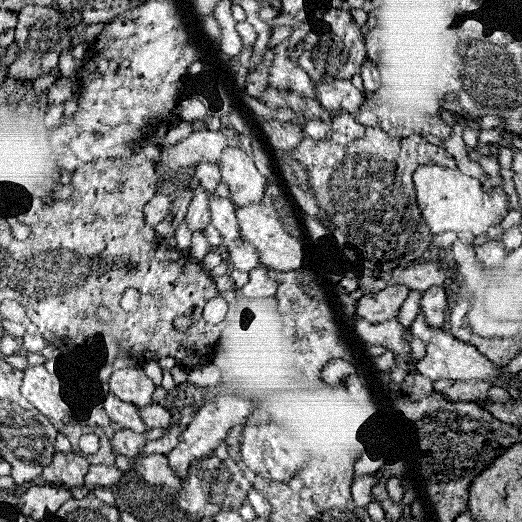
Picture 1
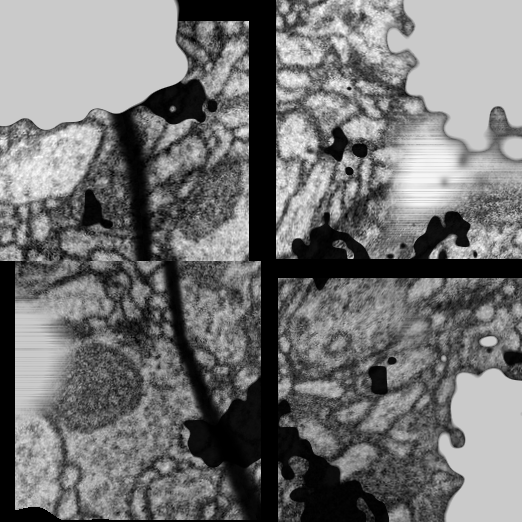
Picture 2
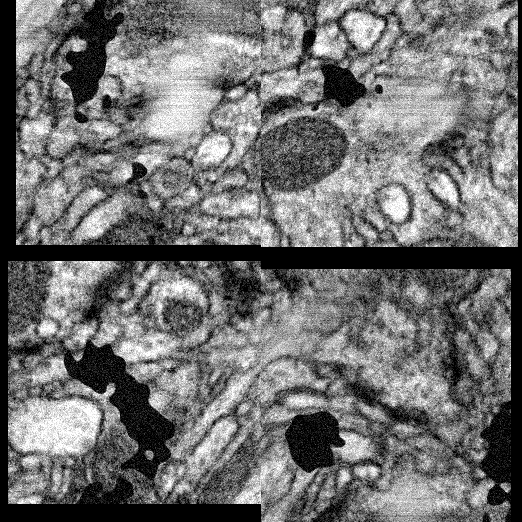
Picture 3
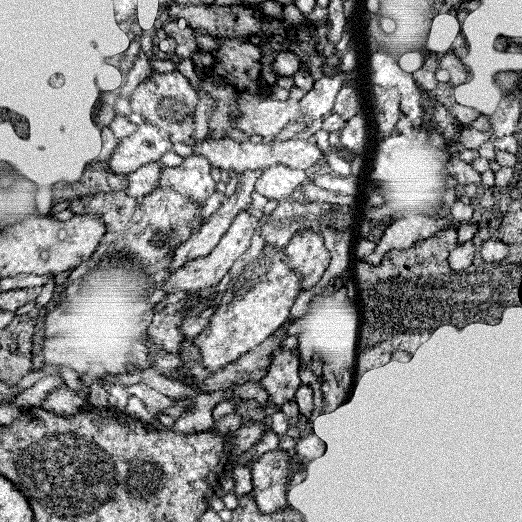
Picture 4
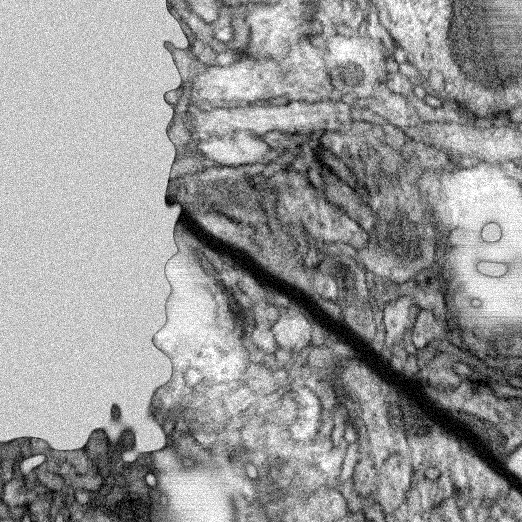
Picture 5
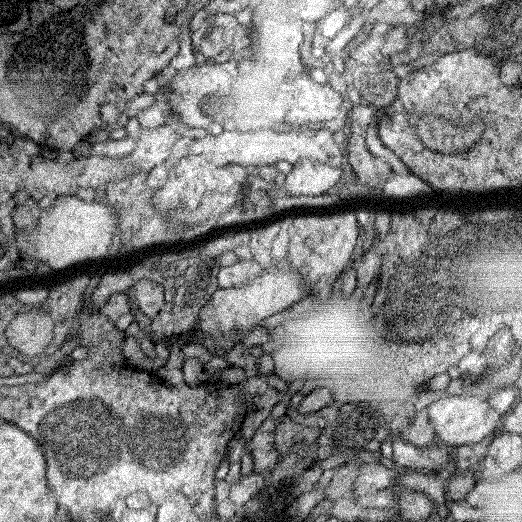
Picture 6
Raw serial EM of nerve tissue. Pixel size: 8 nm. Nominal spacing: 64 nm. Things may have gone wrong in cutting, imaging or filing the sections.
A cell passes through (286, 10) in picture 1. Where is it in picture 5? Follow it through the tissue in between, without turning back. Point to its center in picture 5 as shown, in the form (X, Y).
(332, 5)

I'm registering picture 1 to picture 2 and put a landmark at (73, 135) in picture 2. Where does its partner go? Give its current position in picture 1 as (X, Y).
(438, 173)

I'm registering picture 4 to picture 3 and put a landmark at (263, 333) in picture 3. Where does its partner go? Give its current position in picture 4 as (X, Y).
(281, 111)

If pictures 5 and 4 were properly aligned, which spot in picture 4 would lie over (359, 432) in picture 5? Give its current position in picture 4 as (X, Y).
(209, 505)

